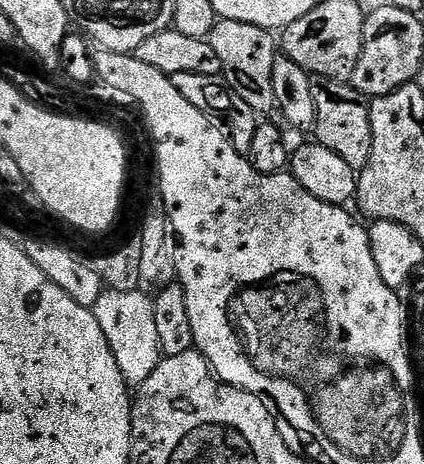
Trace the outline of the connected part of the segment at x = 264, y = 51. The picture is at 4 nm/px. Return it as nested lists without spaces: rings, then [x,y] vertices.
[[[219,19],[207,41],[213,47],[214,54],[218,56],[221,75],[235,93],[257,114],[273,111],[276,100],[271,82],[272,66],[278,55],[275,35],[269,29],[251,26],[246,22]]]

